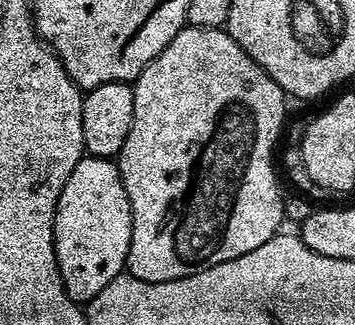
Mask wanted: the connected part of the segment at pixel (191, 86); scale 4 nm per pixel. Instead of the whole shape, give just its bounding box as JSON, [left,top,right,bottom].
[116,26,288,282]

